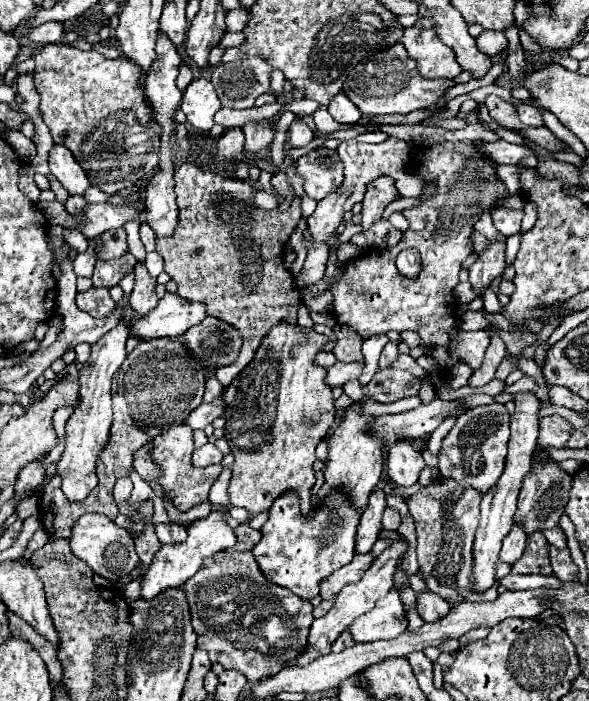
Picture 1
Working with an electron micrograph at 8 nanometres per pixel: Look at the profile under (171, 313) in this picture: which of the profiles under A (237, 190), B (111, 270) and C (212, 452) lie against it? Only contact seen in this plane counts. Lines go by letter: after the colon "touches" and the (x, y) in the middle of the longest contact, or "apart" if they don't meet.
A: touches (194, 300)
B: apart
C: apart

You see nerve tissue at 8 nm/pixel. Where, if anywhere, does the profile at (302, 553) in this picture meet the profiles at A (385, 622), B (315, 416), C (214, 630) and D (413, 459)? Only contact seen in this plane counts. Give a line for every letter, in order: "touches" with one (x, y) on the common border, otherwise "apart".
A: apart
B: touches (298, 502)
C: touches (273, 582)
D: apart

